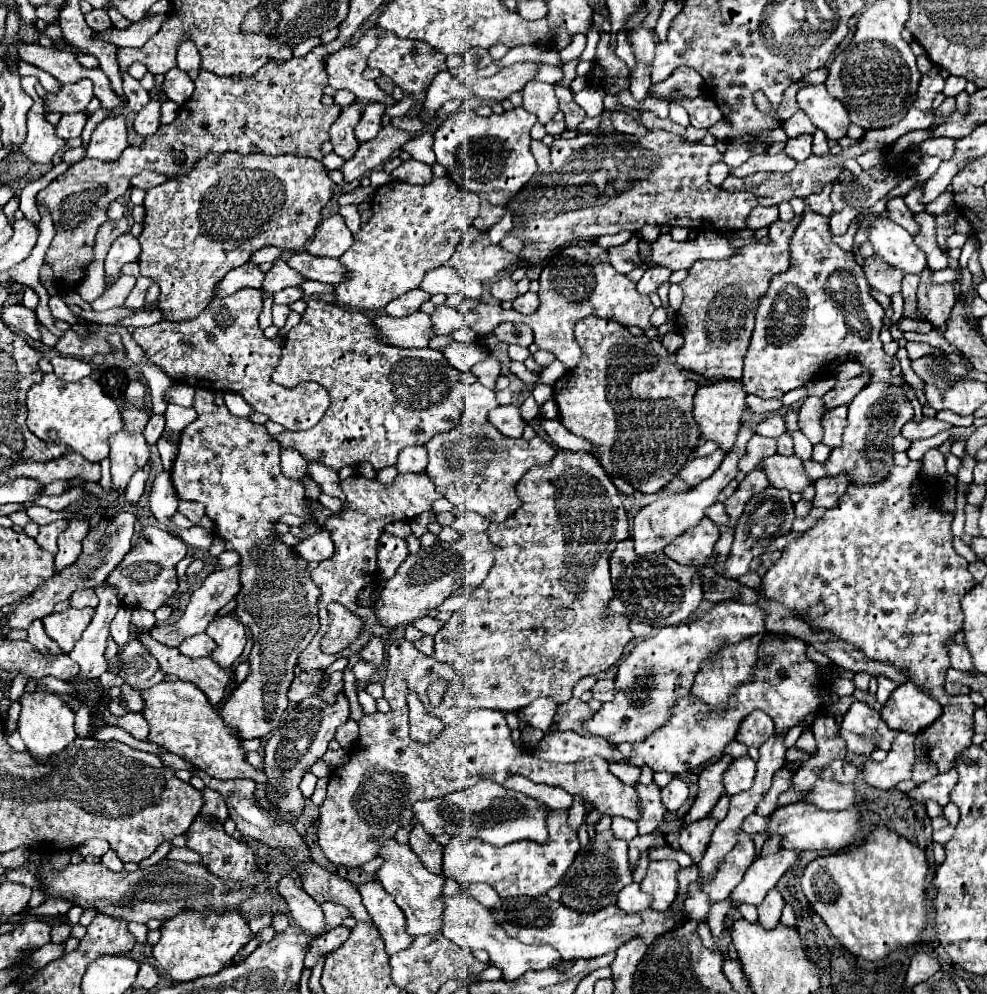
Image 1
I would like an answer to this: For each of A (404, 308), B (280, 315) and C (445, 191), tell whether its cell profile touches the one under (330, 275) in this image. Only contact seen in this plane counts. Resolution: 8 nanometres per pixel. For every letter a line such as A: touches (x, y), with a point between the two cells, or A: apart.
A: apart
B: apart
C: touches (347, 276)

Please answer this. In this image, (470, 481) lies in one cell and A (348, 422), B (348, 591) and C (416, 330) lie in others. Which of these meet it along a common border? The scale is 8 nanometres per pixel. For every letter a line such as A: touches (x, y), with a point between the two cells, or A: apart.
A: touches (457, 422)
B: touches (433, 484)
C: apart

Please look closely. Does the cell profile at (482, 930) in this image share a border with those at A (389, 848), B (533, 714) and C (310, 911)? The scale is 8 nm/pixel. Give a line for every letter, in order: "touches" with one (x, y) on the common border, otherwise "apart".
A: touches (440, 912)
B: apart
C: apart

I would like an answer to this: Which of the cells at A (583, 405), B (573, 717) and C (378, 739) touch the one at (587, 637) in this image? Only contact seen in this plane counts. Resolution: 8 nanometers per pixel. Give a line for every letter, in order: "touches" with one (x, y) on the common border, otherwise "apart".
A: touches (603, 467)
B: touches (565, 701)
C: touches (454, 668)

